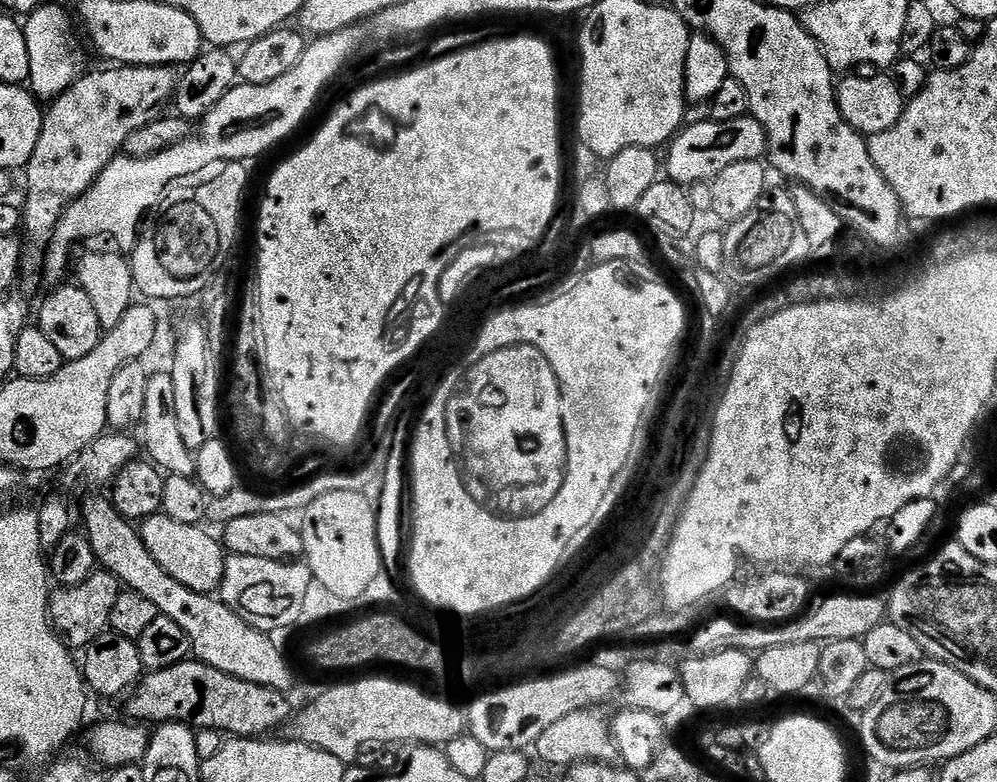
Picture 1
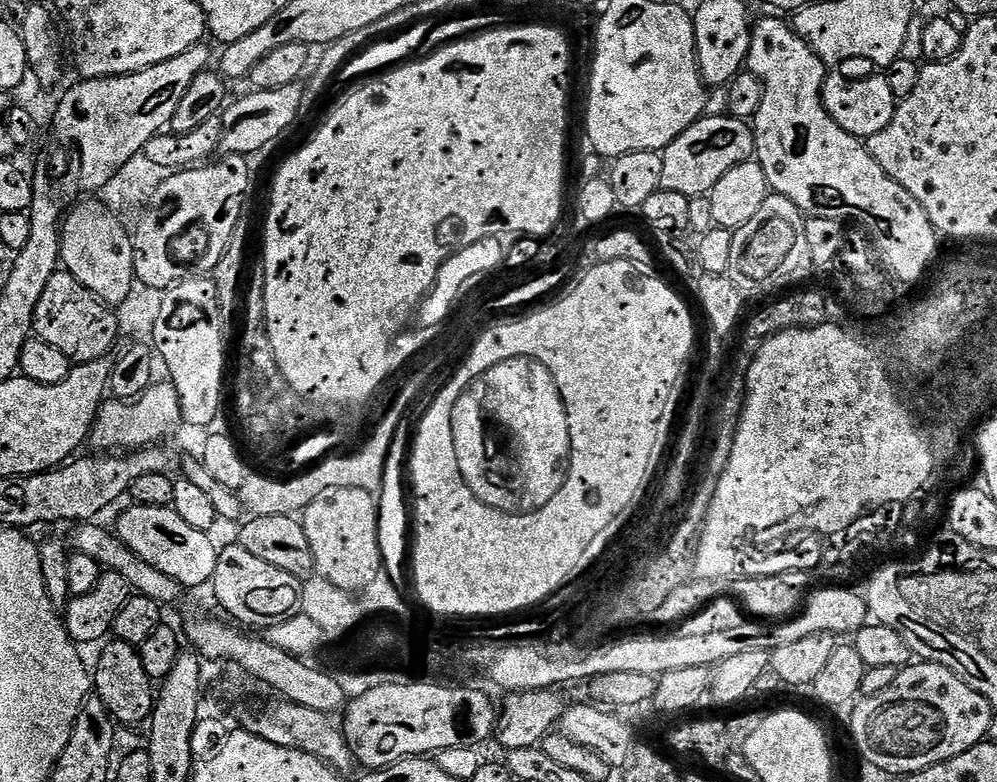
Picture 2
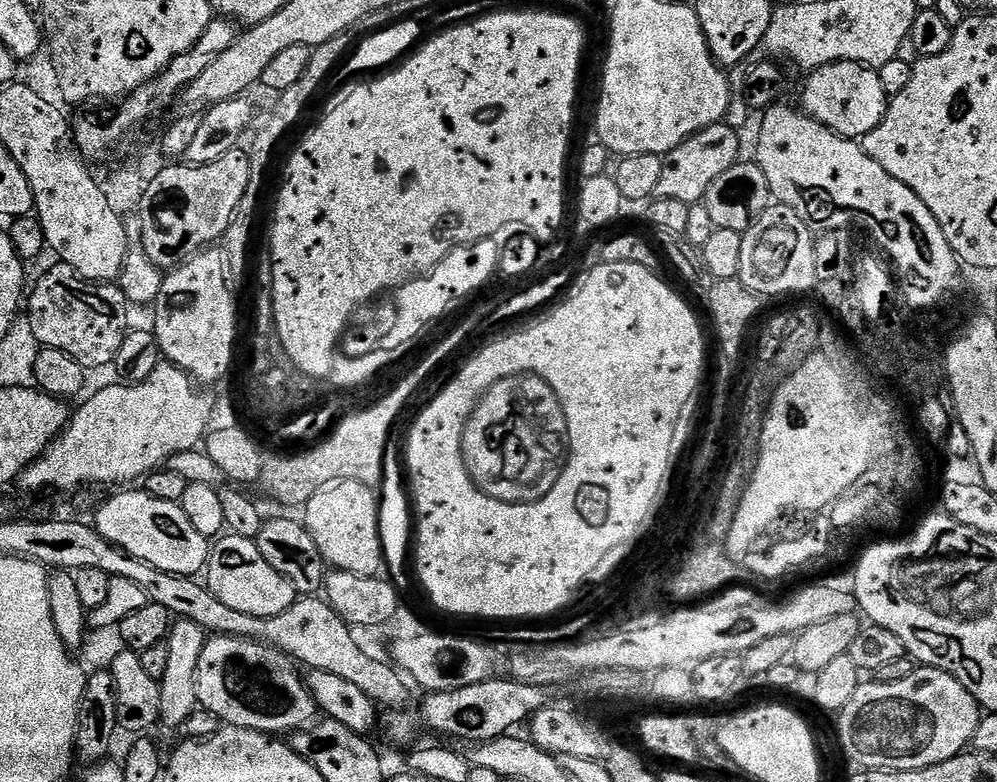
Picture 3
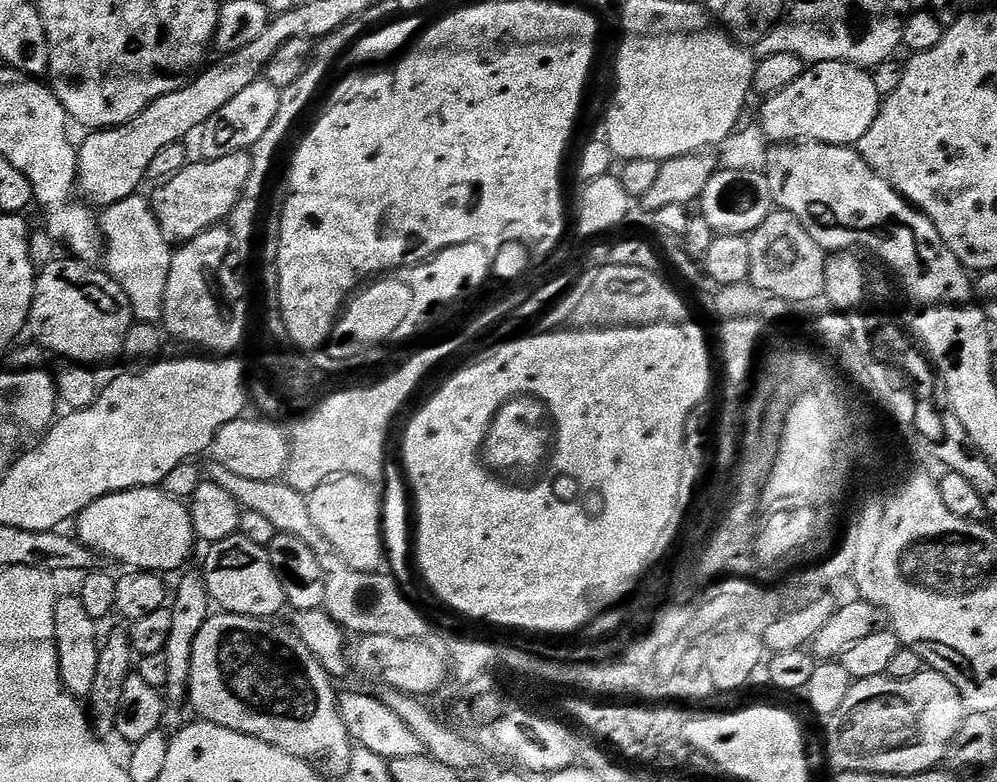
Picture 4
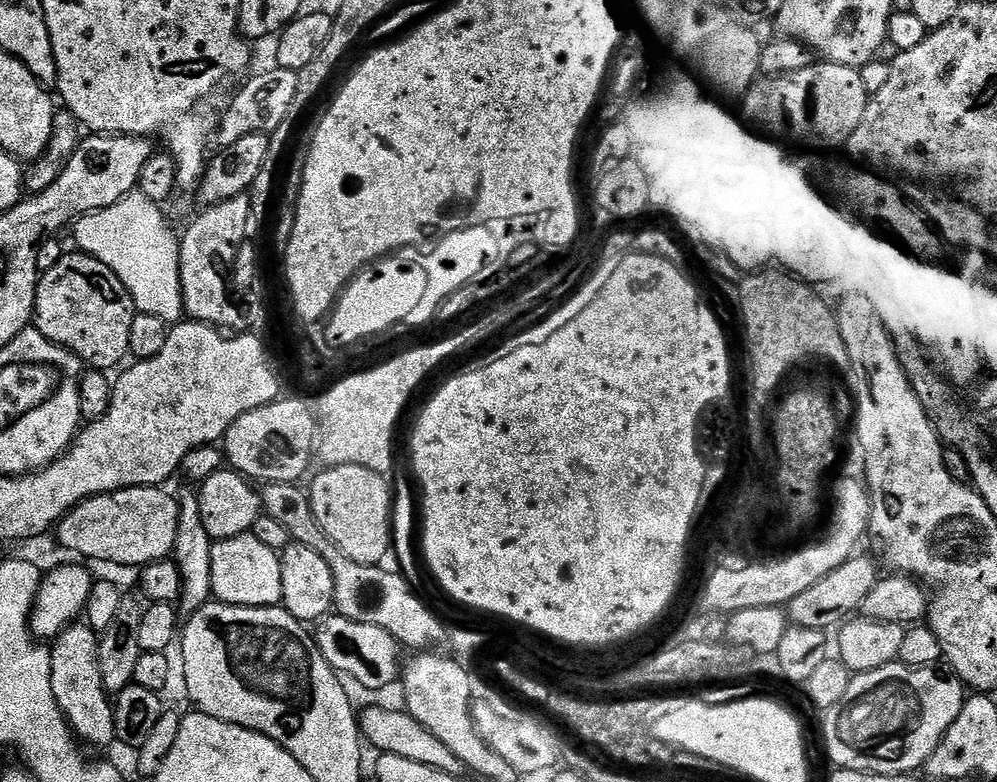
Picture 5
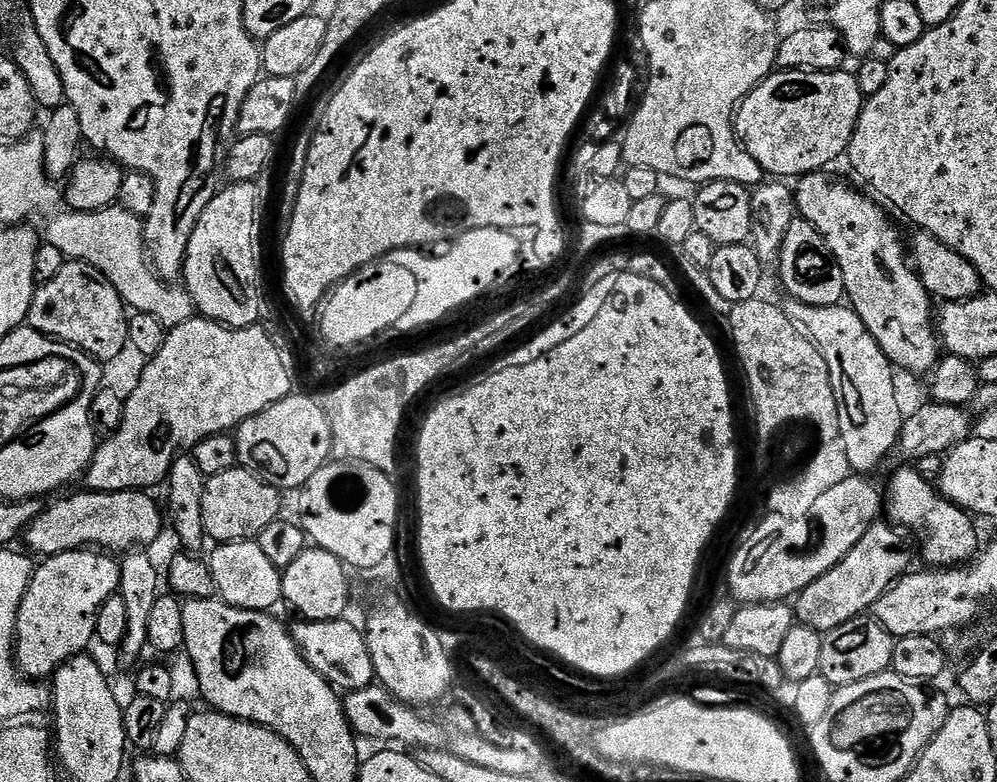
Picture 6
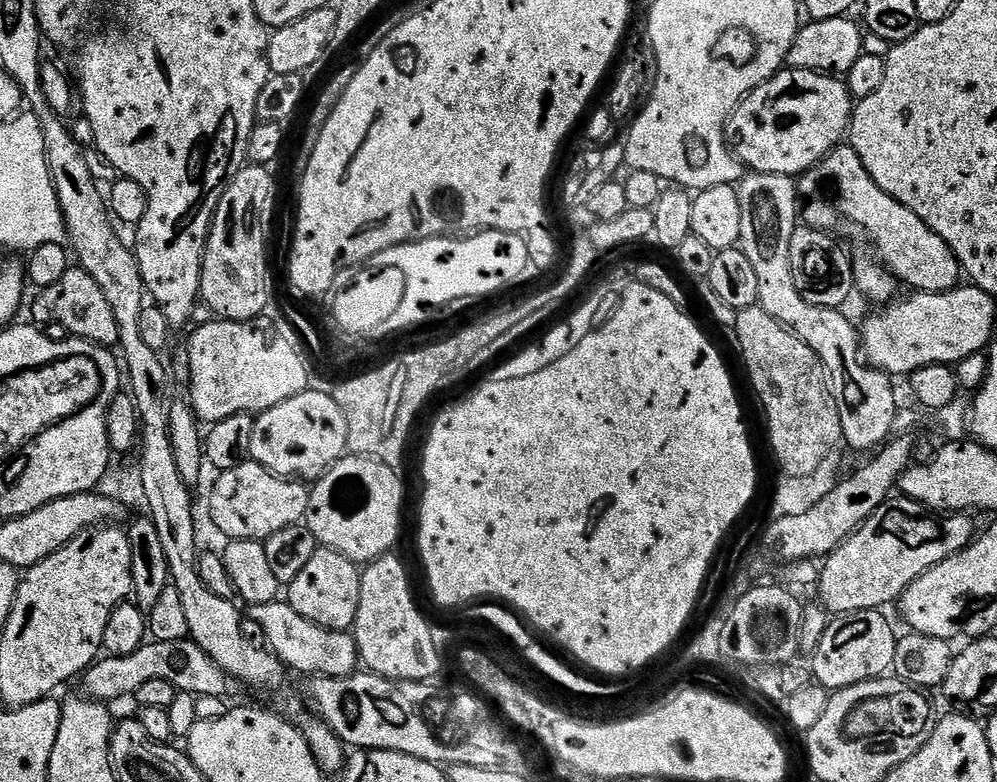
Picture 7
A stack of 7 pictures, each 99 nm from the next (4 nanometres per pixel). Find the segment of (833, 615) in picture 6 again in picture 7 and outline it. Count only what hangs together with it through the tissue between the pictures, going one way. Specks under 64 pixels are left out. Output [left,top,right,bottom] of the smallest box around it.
[818,499,974,613]

